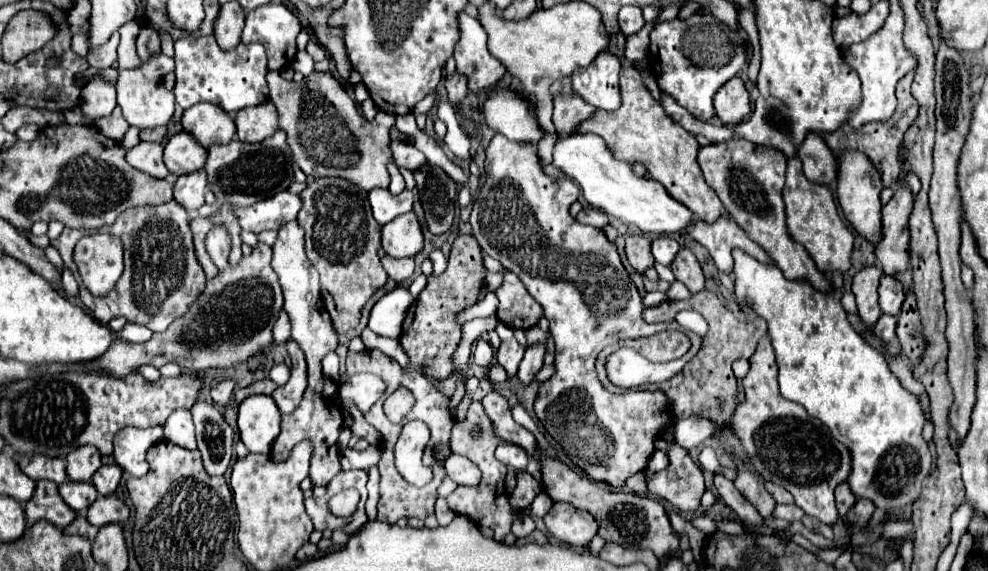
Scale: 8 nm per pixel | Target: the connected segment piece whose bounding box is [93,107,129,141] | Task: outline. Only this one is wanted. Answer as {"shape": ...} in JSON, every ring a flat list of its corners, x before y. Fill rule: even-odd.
{"shape":[[115,107,113,113,109,117,103,117,103,119,97,119,93,123,105,137,111,137,115,141,121,141,125,131,129,129,129,123,125,121,125,117,121,115,121,107]]}

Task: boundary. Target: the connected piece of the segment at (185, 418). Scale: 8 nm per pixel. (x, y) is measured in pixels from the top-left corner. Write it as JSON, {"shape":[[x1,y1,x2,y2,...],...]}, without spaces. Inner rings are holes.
{"shape":[[179,409,169,415,165,423,165,439,185,449,191,449,191,451,197,449,195,427,193,427,193,417,189,409]]}

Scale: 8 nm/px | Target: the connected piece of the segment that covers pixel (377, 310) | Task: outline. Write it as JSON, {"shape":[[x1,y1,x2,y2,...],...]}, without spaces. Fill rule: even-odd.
{"shape":[[397,287,391,293,383,295,371,311,368,321,369,329,381,337,399,339,405,313,411,303,413,303,413,297,405,287]]}

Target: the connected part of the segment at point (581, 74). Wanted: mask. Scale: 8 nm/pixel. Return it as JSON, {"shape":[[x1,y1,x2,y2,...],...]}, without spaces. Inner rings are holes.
{"shape":[[603,51,589,67,583,67,581,71,575,71,571,75,573,91,597,109,615,111,621,105,619,73,621,73,619,59]]}

